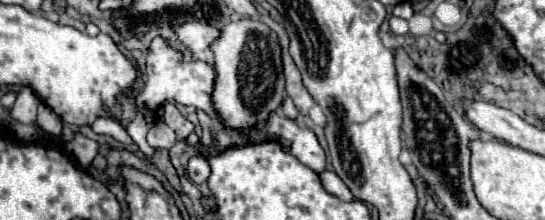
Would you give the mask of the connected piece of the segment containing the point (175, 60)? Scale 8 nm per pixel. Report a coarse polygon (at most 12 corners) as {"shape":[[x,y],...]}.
{"shape":[[157,36],[137,110],[211,106],[215,70]]}

